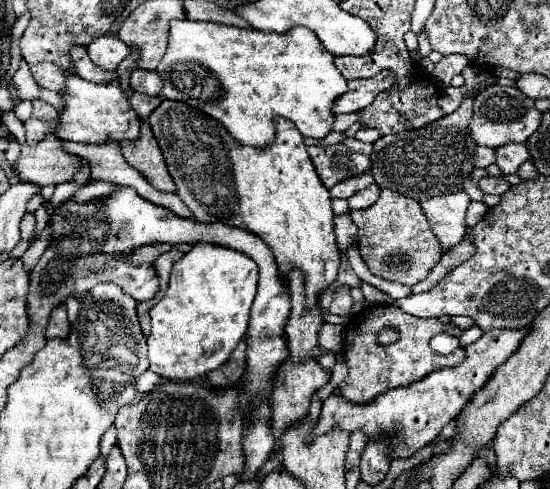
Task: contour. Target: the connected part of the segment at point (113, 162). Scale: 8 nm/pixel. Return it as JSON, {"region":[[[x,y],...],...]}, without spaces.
{"region":[[[63,141],[71,153],[81,155],[95,167],[95,179],[99,181],[111,181],[117,185],[129,185],[133,187],[143,199],[149,199],[155,205],[167,207],[167,193],[159,193],[153,189],[145,177],[139,175],[137,169],[133,169],[127,161],[123,161],[123,155],[119,151],[119,143],[105,143],[105,145],[79,145],[71,141]]]}

